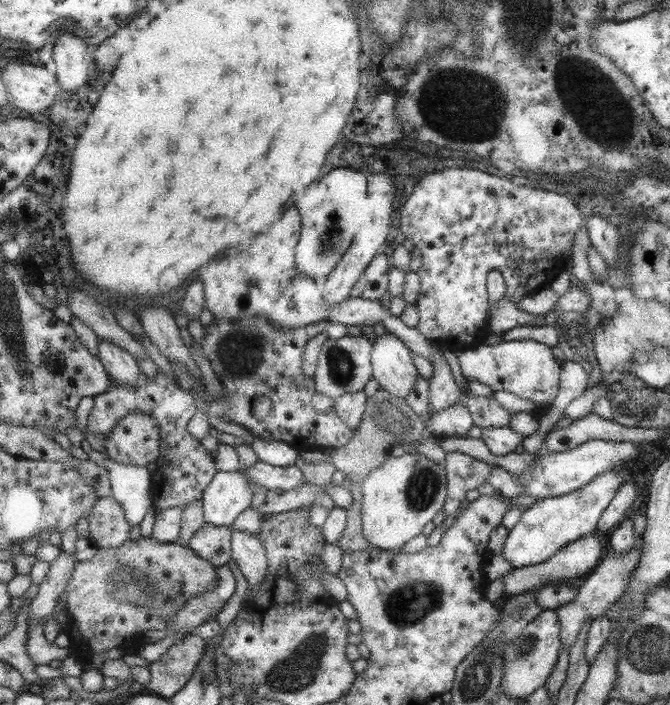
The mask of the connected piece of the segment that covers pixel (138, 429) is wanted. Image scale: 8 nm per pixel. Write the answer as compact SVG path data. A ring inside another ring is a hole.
M128 412L105 440L108 456L120 464L146 467L160 460L161 428L148 413Z

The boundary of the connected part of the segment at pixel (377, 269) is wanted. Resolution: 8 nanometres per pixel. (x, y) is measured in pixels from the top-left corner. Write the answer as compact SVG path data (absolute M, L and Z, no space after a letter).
M384 252L375 254L367 269L358 277L349 296L378 301L388 288L388 278L386 278L388 266L390 266L390 258Z

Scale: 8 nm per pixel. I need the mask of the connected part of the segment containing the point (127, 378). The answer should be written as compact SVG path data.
M101 340L100 354L107 372L111 373L120 384L135 385L138 382L140 370L137 360L128 352L128 349L112 342Z

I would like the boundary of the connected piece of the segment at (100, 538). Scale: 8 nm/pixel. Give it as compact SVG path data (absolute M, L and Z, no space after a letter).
M115 496L100 498L88 521L91 540L98 549L120 548L130 538L128 513Z

